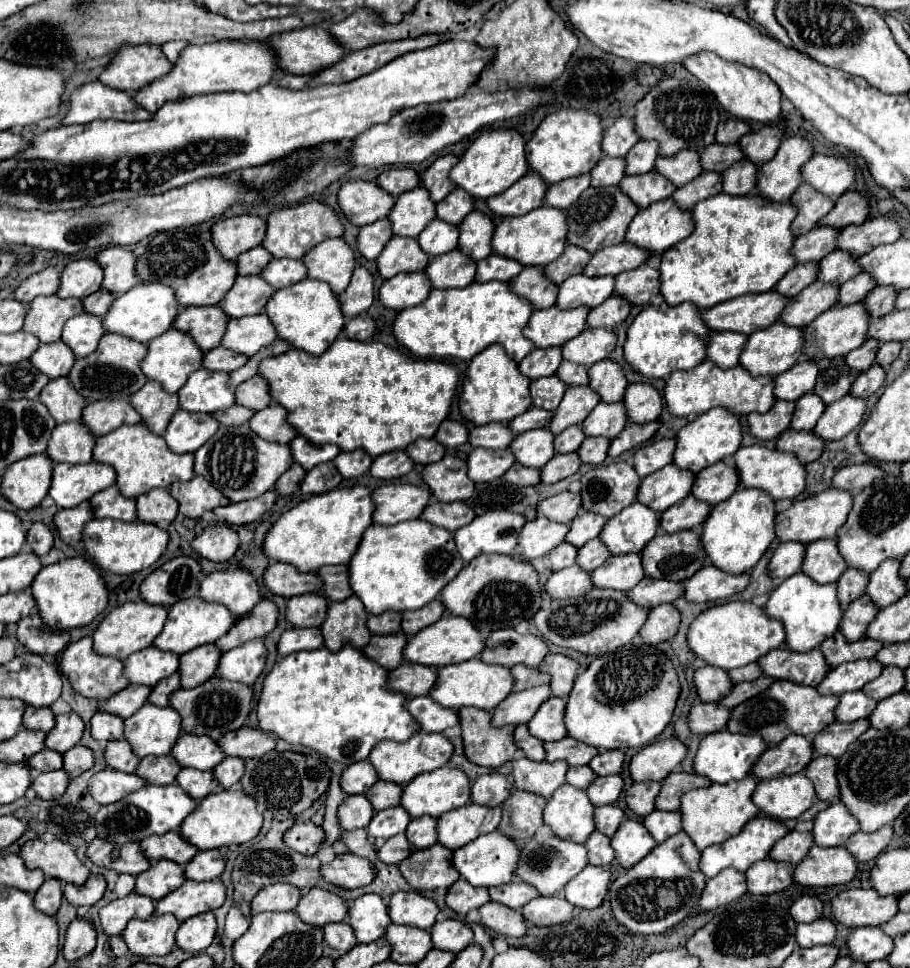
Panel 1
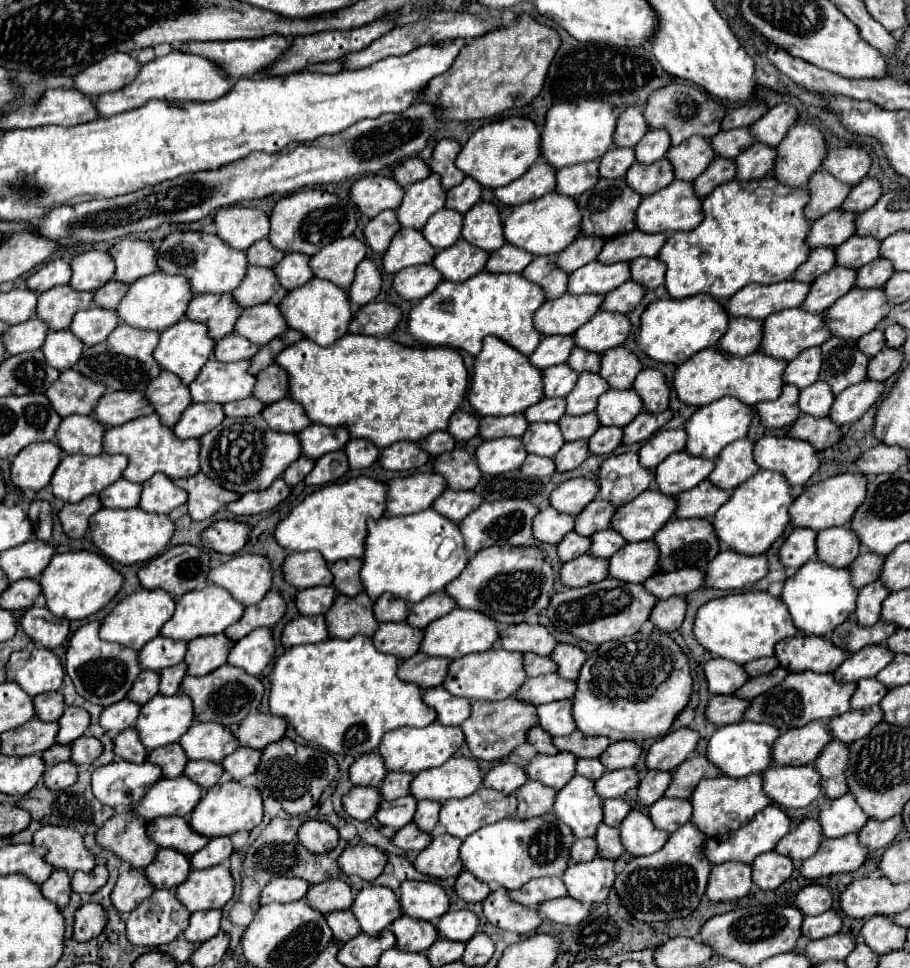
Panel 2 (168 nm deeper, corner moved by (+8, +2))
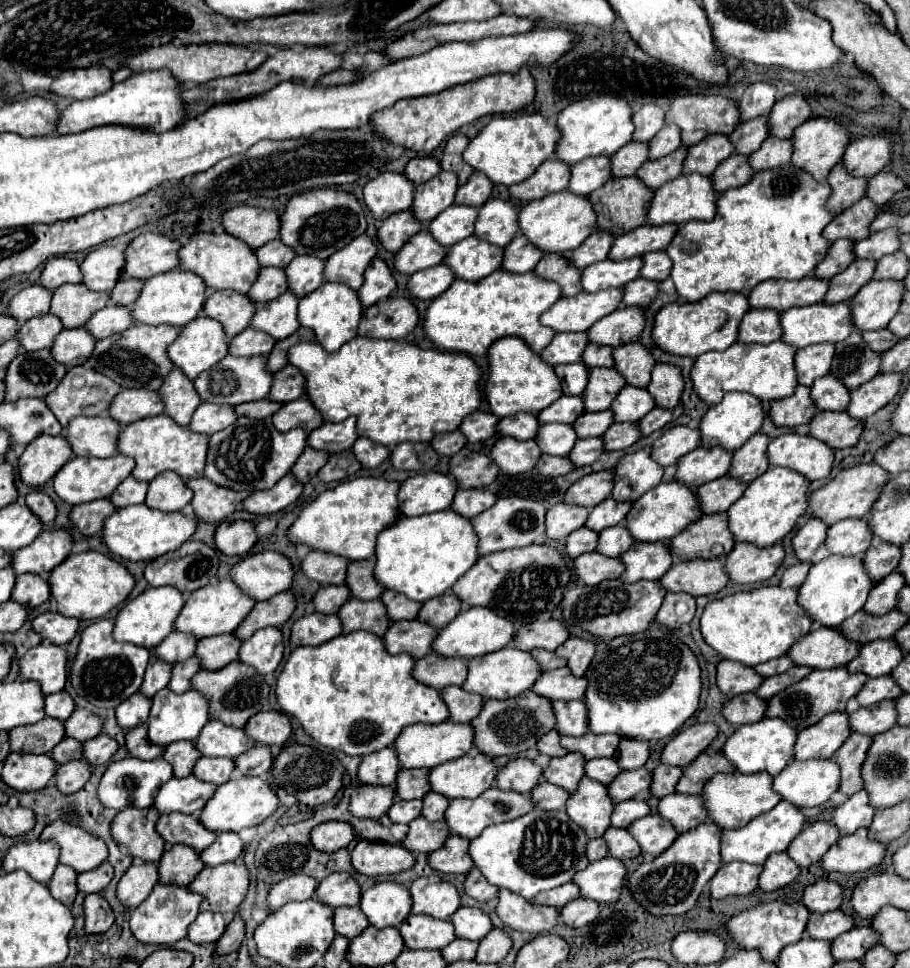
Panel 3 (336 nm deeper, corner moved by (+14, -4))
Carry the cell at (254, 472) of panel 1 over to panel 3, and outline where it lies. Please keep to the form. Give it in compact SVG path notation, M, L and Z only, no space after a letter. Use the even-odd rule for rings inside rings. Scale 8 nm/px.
M239 417L237 423L229 425L211 435L209 439L209 455L205 477L213 483L233 489L269 489L273 487L283 475L291 471L303 449L307 447L307 431L305 429L291 429L281 433L273 429L271 419L249 419Z

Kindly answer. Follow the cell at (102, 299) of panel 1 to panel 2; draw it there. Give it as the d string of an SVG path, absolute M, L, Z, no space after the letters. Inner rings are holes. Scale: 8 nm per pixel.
M109 281L95 291L93 301L101 309L115 309L117 303L121 301L121 297L127 293L127 289L129 289L129 285L123 285L119 281Z

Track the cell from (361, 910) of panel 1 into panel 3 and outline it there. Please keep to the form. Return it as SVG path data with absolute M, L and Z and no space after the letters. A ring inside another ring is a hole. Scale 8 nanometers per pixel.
M395 881L377 883L361 897L361 909L377 929L399 927L411 913L411 905L413 899L409 889Z

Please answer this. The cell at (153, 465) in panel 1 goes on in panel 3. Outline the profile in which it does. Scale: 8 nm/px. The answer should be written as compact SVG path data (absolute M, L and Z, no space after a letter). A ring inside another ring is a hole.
M161 413L155 417L139 419L127 425L119 435L119 453L135 459L133 477L139 481L151 481L163 471L175 471L183 479L201 477L205 469L205 453L209 449L209 435L193 433L189 427L177 425L169 415Z

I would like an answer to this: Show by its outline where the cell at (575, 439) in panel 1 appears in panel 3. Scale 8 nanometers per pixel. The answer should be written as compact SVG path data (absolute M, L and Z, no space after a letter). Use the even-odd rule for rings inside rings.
M609 409L607 411L599 411L599 413L583 413L573 423L579 439L601 437L609 429L609 425L613 425L613 413Z

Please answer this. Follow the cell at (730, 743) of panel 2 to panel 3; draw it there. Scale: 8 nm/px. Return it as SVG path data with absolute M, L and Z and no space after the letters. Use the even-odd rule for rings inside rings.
M763 719L759 723L741 725L723 745L721 753L735 765L739 773L757 773L757 771L769 771L773 777L785 769L785 765L793 759L793 745L797 741L797 731L781 721L781 719Z

